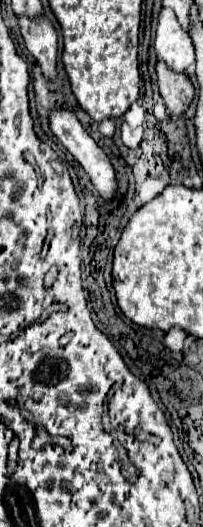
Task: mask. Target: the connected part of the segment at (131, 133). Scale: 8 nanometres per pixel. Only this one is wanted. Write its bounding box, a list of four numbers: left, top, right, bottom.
[120,122,142,148]

